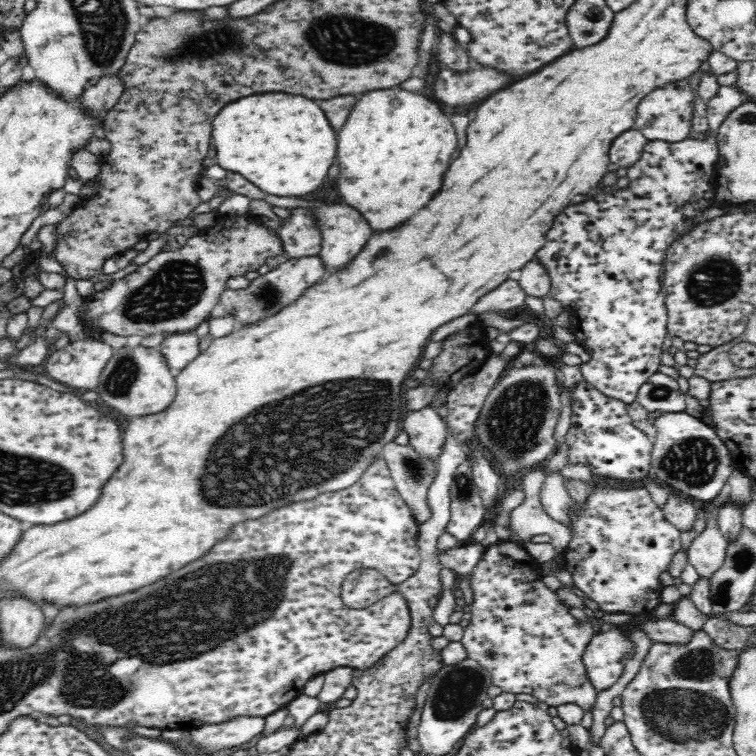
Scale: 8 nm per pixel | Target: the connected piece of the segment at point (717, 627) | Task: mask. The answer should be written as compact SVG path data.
M710 617L703 624L703 631L713 643L724 650L741 650L753 632L752 627L742 627L726 617Z

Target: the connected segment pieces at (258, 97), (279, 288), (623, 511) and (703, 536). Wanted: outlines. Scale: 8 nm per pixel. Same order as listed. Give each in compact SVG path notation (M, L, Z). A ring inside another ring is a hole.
M250 94L226 104L211 122L215 164L242 174L274 196L304 196L320 188L336 156L336 134L314 100L298 94Z
M320 256L307 257L286 261L276 269L270 269L266 274L249 280L241 289L224 289L210 314L209 319L232 317L238 328L250 327L282 313L284 308L298 302L298 298L314 284L320 284L327 274Z
M599 484L587 501L587 512L575 517L576 503L572 504L570 517L574 538L564 550L564 565L571 574L576 588L584 592L585 601L605 614L646 614L655 611L661 604L661 572L667 571L672 558L681 550L680 531L666 520L661 508L656 506L651 494L638 485Z
M716 514L707 516L707 527L696 536L687 551L687 562L690 562L699 574L699 578L710 580L724 562L727 554L727 540L717 529Z

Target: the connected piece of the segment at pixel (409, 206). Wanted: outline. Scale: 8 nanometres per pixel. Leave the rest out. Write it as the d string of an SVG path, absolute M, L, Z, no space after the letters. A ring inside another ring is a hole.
M396 88L370 92L358 102L348 124L338 134L338 164L342 166L336 186L344 205L364 216L374 234L388 232L404 226L414 214L426 208L434 196L438 196L456 152L458 139L455 128L434 101L418 93L402 92Z

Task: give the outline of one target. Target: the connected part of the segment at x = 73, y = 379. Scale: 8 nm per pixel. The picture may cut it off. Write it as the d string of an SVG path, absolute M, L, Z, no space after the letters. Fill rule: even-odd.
M92 335L89 341L69 343L46 357L45 374L79 393L96 390L102 370L112 356L112 347Z

